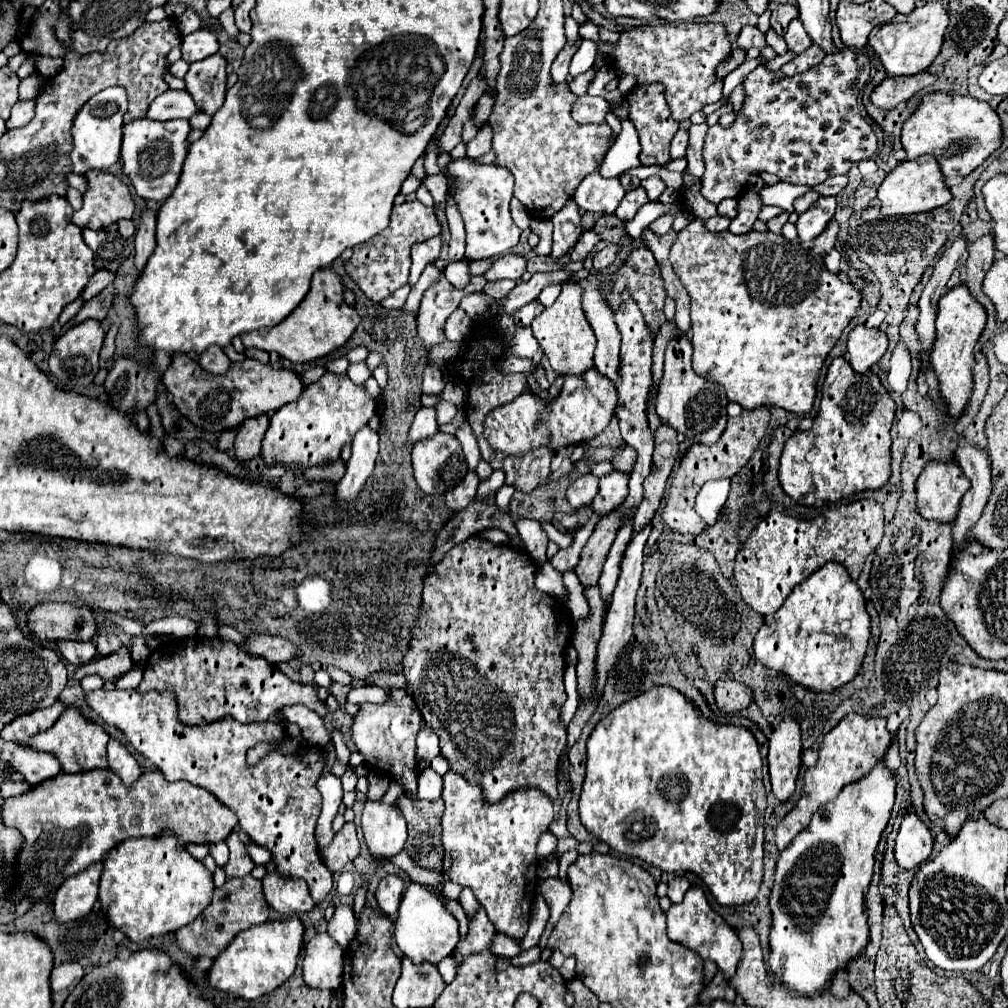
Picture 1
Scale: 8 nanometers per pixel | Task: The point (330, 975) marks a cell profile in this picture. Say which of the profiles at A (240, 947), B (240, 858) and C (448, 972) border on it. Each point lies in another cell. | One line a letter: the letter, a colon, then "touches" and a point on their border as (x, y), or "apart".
A: touches (301, 954)
B: apart
C: apart

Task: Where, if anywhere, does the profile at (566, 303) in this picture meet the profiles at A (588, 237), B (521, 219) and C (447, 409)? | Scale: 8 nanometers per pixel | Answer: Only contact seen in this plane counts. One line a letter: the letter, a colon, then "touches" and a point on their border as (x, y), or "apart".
A: apart
B: apart
C: apart

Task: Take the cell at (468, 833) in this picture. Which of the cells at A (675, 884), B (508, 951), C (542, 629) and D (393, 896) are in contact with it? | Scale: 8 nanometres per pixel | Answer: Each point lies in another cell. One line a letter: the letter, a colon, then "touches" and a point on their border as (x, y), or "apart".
A: apart
B: touches (508, 936)
C: touches (505, 795)
D: apart

